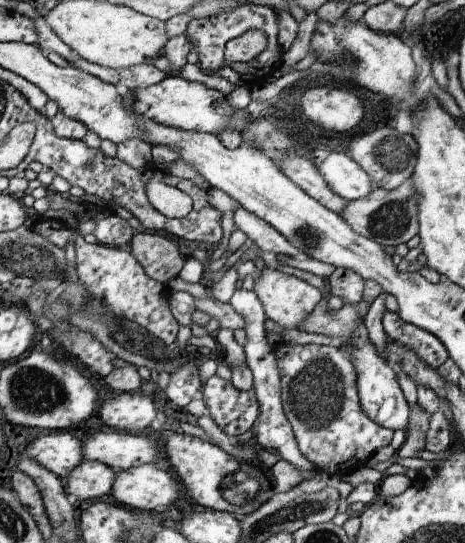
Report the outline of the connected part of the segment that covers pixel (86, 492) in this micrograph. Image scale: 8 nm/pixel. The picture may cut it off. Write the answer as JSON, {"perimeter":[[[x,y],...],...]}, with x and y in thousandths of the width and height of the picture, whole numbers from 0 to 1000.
{"perimeter":[[[178,847],[138,880],[135,899],[159,923],[204,921],[237,910],[249,871],[219,851]]]}

